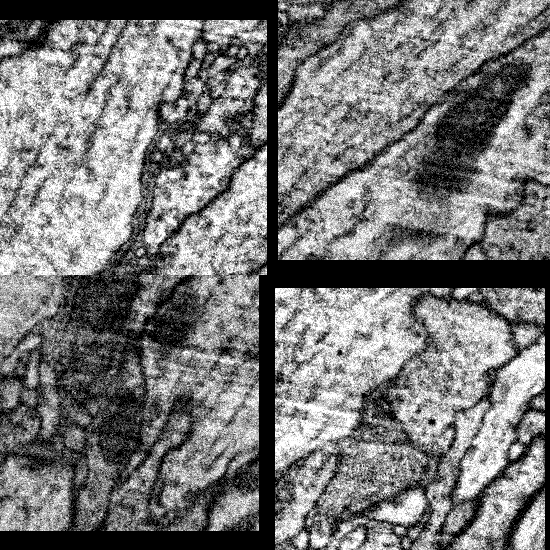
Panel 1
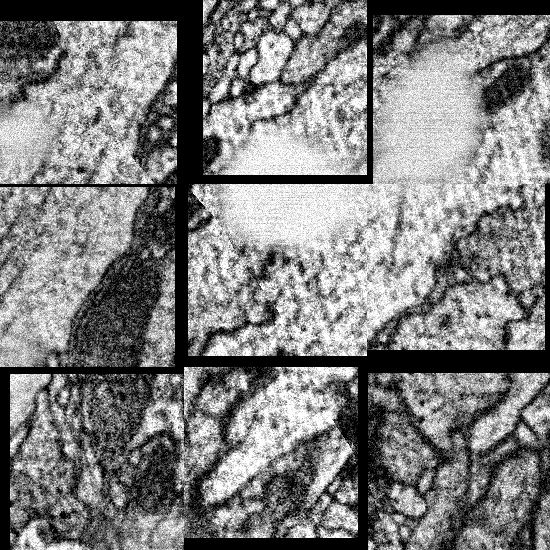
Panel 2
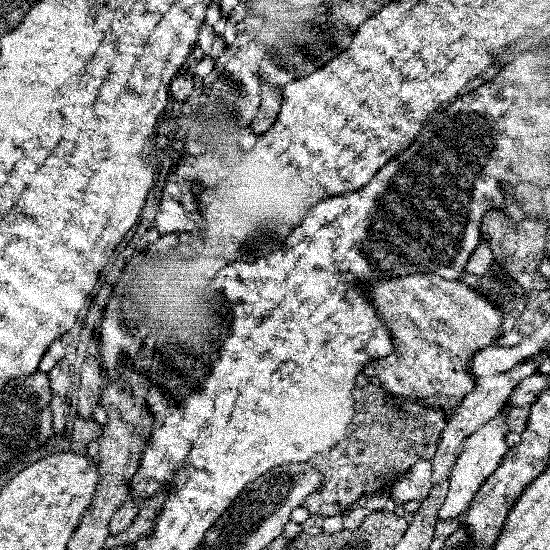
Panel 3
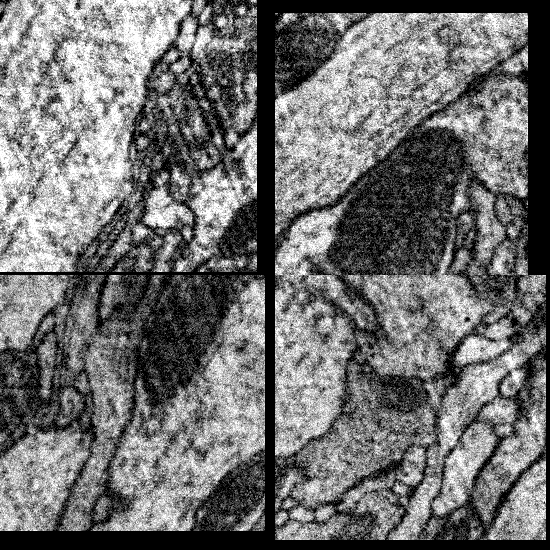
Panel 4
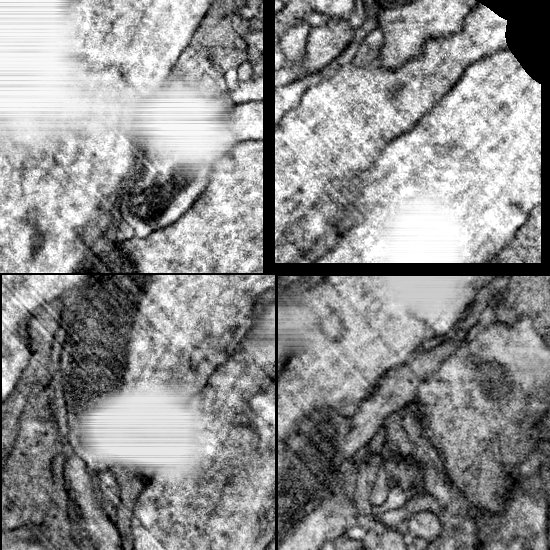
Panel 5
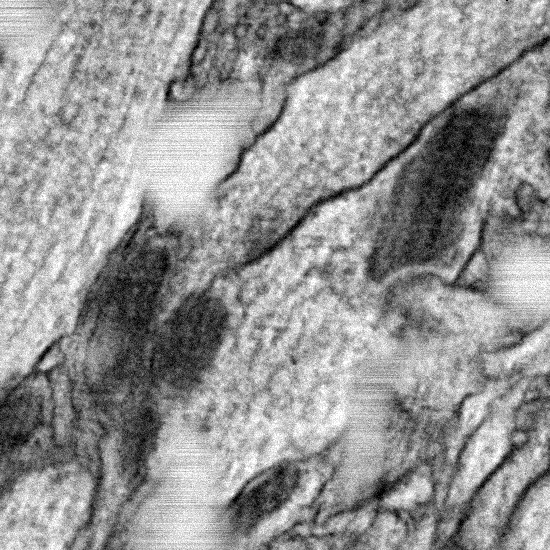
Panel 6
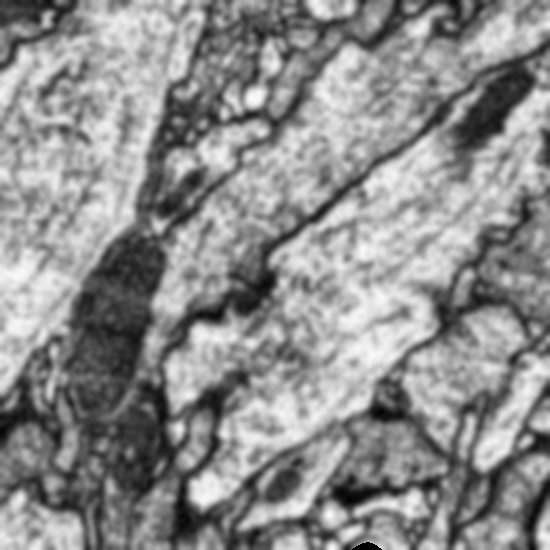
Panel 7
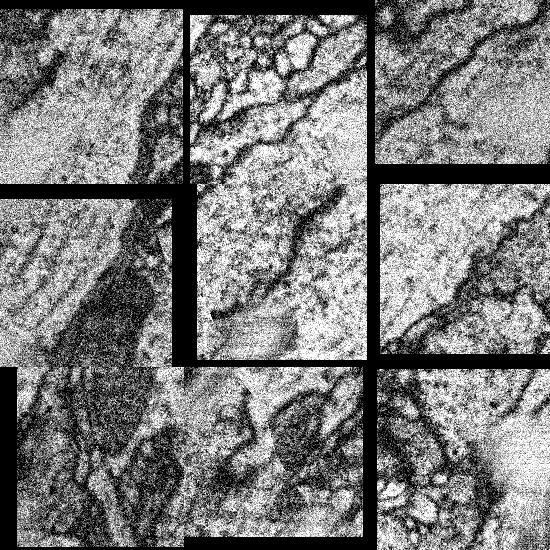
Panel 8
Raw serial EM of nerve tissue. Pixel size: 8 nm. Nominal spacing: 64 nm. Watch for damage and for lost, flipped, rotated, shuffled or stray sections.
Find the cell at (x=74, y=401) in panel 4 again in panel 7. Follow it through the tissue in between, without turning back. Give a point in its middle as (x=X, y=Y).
(x=96, y=465)

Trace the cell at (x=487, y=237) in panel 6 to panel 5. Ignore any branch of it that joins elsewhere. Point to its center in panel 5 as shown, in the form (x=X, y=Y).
(x=544, y=283)

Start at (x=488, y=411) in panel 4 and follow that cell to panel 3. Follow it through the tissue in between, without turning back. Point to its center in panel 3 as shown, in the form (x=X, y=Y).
(x=516, y=418)

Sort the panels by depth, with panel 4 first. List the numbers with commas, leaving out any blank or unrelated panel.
4, 3, 6, 1, 7, 2, 8, 5

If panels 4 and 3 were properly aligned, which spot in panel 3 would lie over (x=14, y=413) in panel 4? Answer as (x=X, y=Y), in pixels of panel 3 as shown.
(x=25, y=433)

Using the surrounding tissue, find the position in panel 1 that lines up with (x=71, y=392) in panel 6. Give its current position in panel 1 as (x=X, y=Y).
(x=54, y=372)

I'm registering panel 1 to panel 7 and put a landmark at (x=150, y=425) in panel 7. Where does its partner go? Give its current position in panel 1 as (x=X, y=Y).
(x=133, y=405)

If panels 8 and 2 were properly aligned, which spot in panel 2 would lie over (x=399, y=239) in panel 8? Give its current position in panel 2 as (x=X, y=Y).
(x=379, y=232)

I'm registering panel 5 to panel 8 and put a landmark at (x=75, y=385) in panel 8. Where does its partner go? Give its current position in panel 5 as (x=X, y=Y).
(x=52, y=374)

